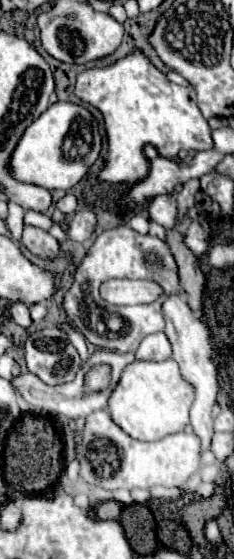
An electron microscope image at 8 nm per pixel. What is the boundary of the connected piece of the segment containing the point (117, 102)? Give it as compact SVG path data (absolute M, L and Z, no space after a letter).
M136 50L130 52L124 58L114 60L108 66L94 66L94 68L84 68L78 78L76 78L76 88L74 94L82 100L98 108L104 116L104 128L108 136L108 154L104 160L104 168L98 172L98 180L102 182L112 182L112 184L136 184L142 178L148 176L150 164L148 158L144 156L144 146L152 144L160 156L166 158L176 158L178 150L210 150L212 148L212 130L202 116L200 108L196 106L196 92L194 88L184 88L166 78L164 72L160 72L150 60L146 58L144 52Z

